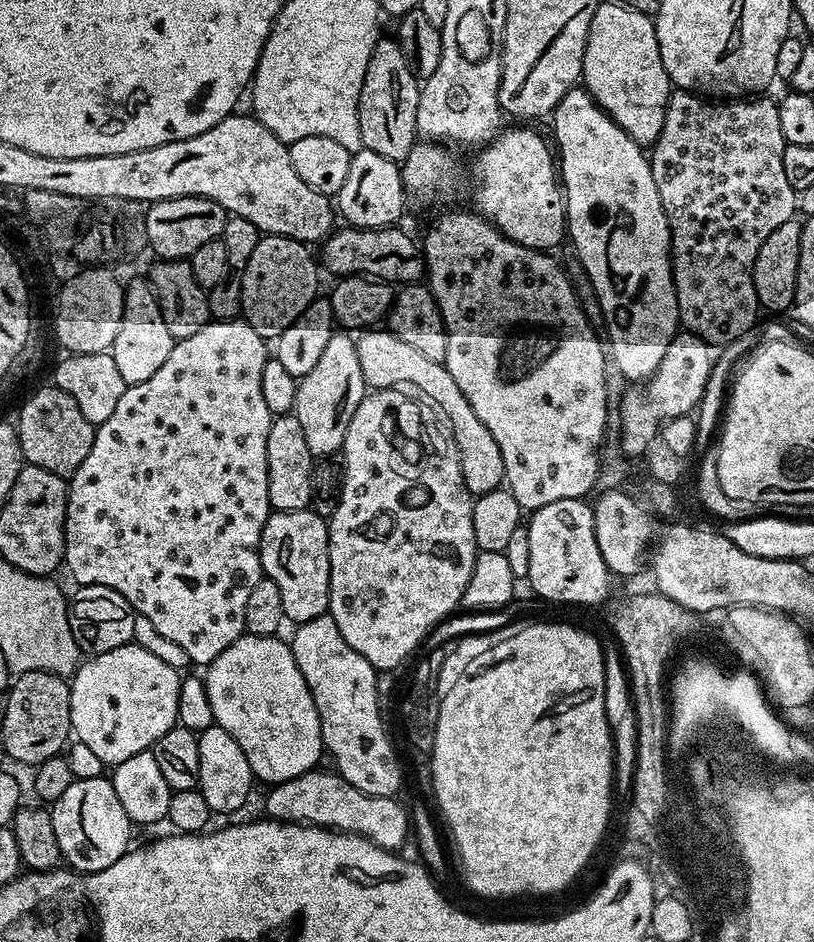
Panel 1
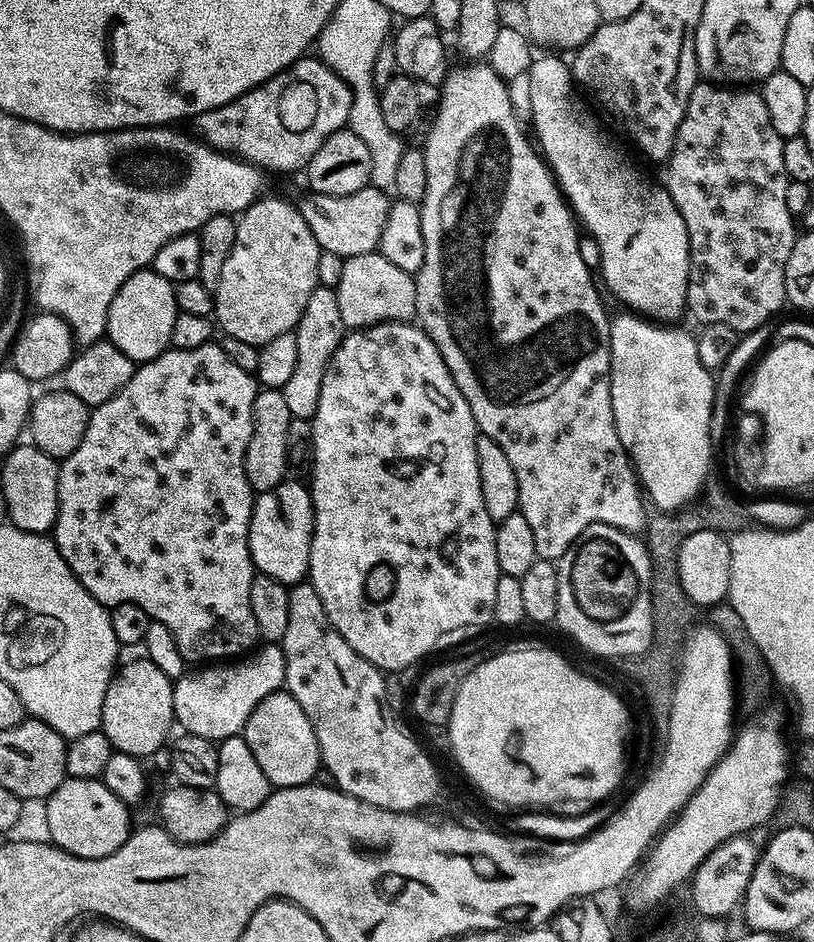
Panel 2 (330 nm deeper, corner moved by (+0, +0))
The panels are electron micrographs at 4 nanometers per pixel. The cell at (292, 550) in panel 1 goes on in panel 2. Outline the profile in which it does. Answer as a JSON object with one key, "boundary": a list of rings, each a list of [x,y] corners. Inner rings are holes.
{"boundary":[[[285,482],[259,493],[252,505],[252,521],[248,527],[248,549],[256,572],[278,582],[301,583],[308,575],[312,545],[312,494],[307,487]]]}

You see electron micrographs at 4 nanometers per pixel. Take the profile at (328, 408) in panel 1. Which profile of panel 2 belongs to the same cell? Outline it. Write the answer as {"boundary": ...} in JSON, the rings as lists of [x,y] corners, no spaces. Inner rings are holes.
{"boundary":[[[318,286],[313,290],[310,302],[306,302],[306,310],[302,310],[302,318],[294,331],[298,338],[298,363],[294,365],[294,374],[282,391],[292,417],[311,420],[318,410],[318,394],[322,394],[322,378],[326,374],[326,366],[346,335],[342,314],[338,311],[338,298],[333,289]]]}

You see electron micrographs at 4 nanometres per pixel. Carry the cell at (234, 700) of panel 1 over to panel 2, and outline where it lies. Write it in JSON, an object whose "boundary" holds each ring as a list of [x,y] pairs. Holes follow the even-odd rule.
{"boundary":[[[286,690],[270,694],[254,706],[242,735],[273,789],[297,788],[313,783],[315,771],[322,764],[320,747],[310,718]]]}

